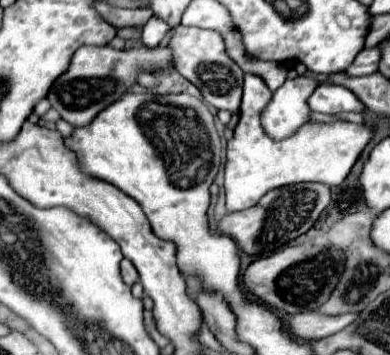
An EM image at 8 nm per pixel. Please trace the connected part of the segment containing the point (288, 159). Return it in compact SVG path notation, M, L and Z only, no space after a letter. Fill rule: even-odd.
M244 75L244 97L240 105L240 123L234 137L226 145L224 191L226 211L240 211L256 205L266 191L294 183L326 183L340 185L356 163L358 155L372 137L370 125L356 125L348 121L338 123L306 123L292 137L272 141L260 127L260 111L268 105L272 91L258 75Z

